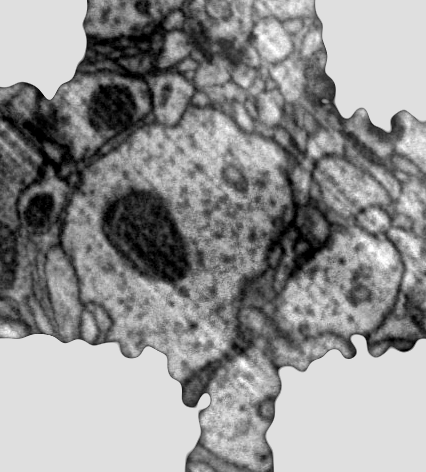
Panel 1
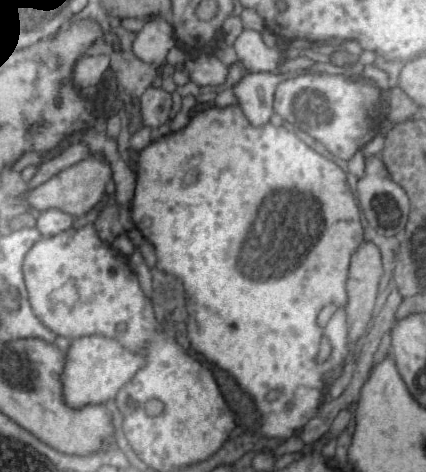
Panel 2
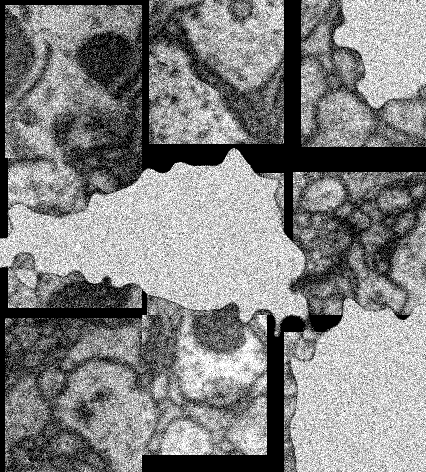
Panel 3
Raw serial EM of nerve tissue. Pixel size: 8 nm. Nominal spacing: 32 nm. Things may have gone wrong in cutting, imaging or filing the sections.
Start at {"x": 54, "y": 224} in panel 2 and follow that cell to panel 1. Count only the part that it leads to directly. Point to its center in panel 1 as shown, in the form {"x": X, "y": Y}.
{"x": 375, "y": 220}

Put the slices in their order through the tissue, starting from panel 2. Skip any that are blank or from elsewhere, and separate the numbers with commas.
2, 1, 3

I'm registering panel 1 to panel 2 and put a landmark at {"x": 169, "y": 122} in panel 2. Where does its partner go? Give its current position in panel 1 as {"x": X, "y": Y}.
{"x": 256, "y": 122}

